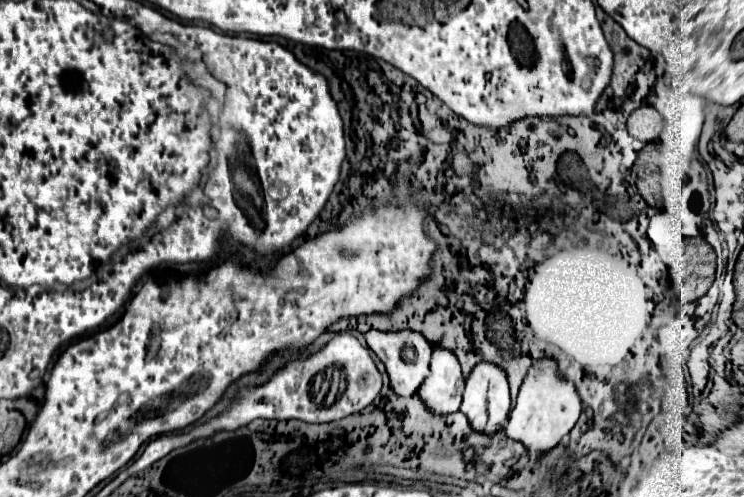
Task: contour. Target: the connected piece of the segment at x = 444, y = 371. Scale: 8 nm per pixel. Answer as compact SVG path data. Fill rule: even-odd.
M433 346L431 376L419 388L419 398L433 416L447 416L459 410L465 390L461 366L449 350Z

